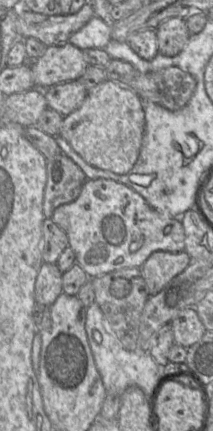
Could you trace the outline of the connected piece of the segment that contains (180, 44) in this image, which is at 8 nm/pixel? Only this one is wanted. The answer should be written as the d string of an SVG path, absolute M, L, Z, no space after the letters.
M173 17L156 28L158 53L173 57L179 54L190 38L184 18Z

